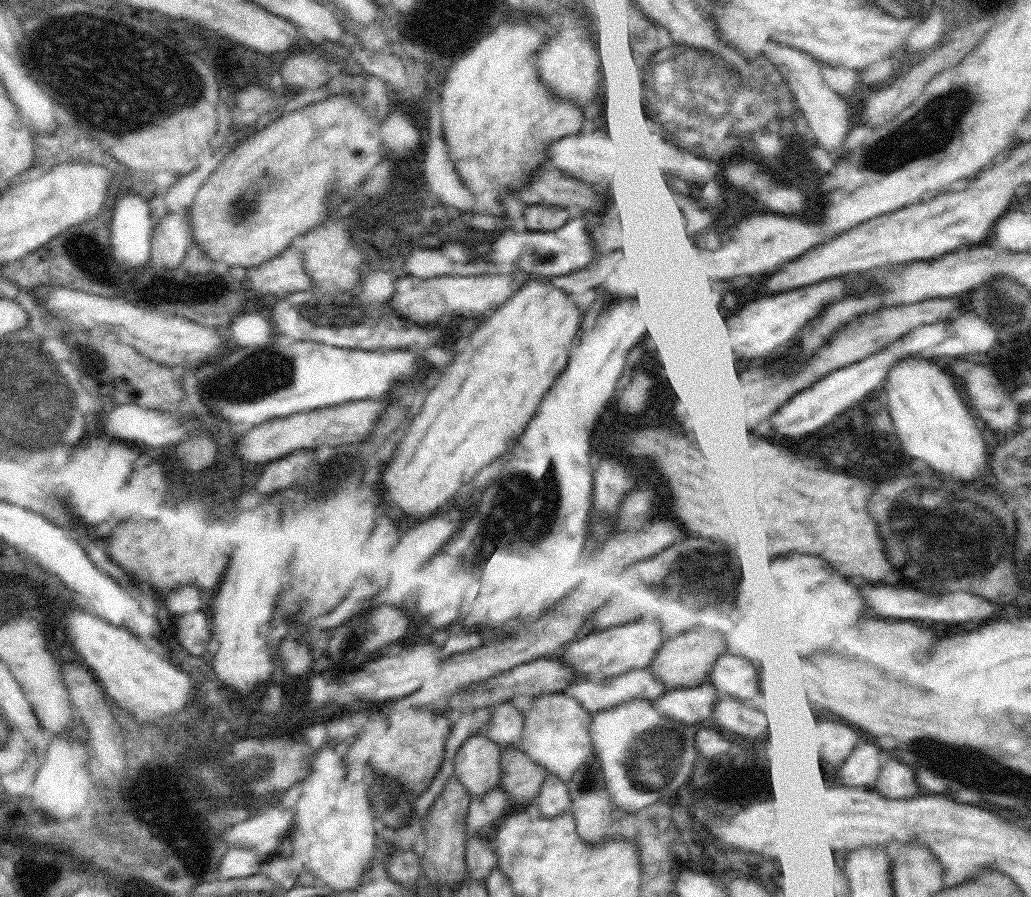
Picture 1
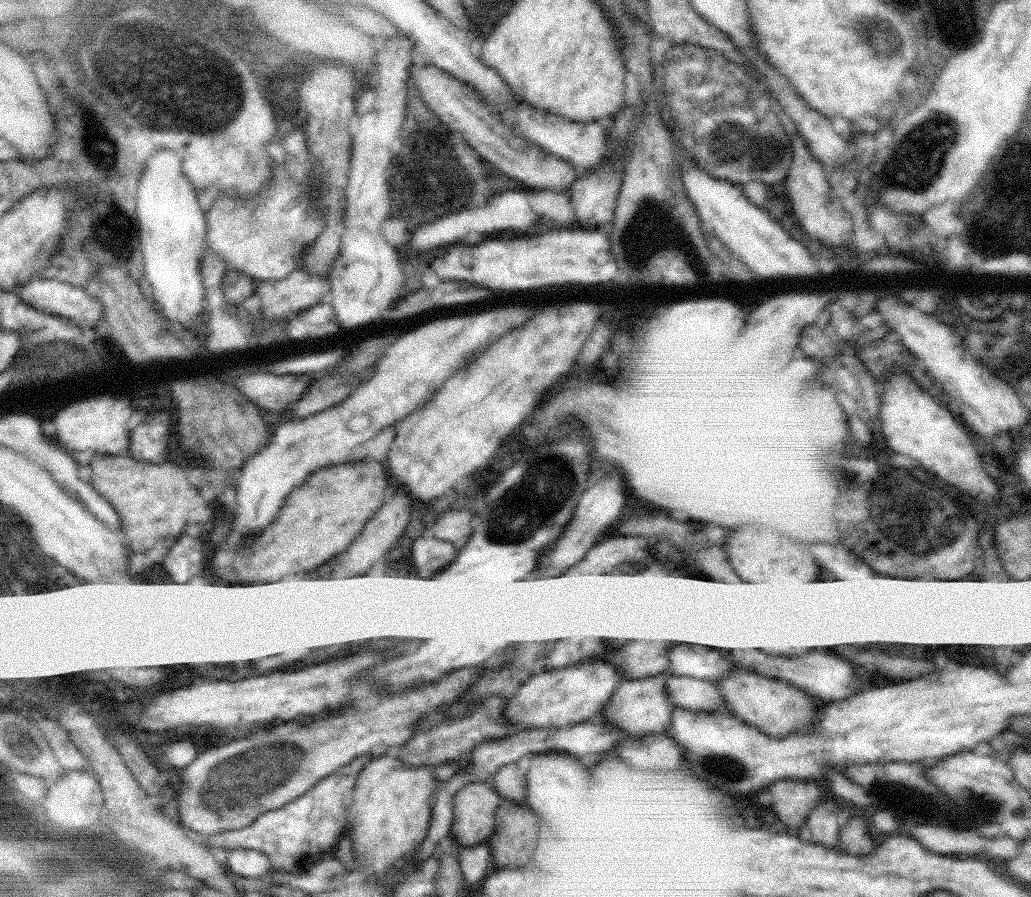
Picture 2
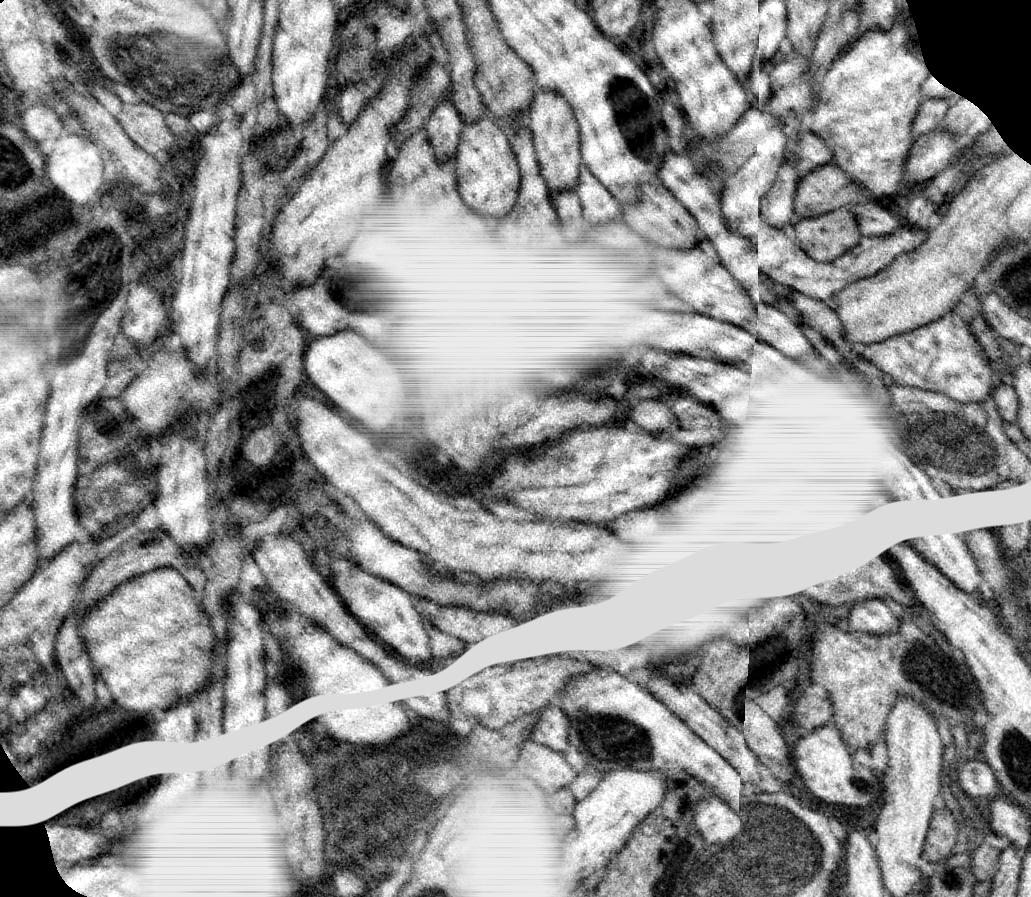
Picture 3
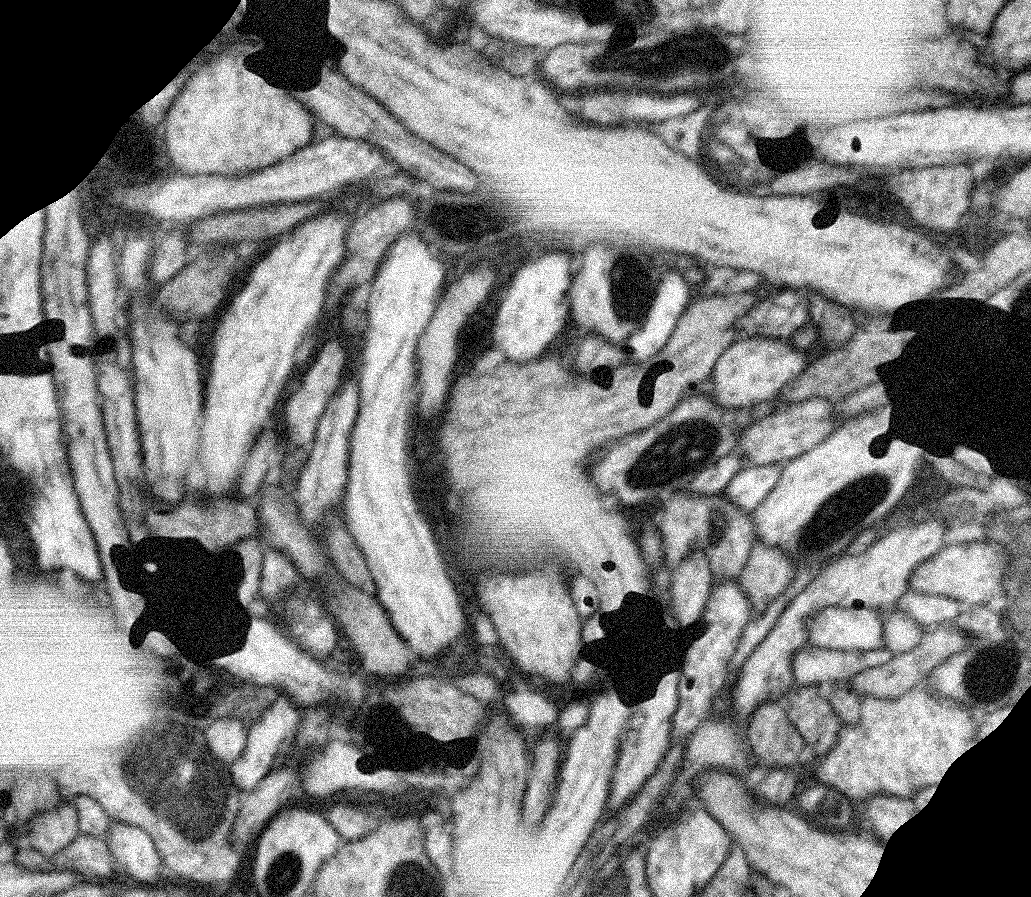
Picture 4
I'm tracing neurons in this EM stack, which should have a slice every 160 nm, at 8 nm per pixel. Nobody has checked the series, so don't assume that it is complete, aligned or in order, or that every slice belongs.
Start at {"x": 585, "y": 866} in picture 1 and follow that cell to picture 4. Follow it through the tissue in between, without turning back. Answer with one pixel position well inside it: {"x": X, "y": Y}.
{"x": 898, "y": 745}

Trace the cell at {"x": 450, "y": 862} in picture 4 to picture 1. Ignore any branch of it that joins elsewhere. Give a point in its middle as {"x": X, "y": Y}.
{"x": 192, "y": 631}

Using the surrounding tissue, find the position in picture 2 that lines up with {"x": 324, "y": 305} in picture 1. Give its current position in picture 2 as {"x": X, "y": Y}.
{"x": 359, "y": 305}

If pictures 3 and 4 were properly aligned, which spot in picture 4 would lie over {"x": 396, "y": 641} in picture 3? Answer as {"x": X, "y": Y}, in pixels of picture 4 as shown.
{"x": 310, "y": 383}

